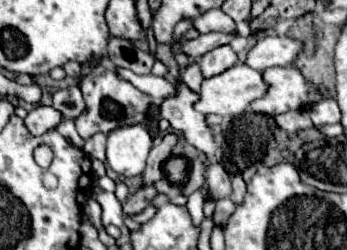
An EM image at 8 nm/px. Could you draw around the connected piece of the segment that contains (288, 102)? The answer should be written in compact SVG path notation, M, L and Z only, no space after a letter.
M273 67L263 71L263 77L269 83L269 91L263 99L251 103L255 113L273 117L279 113L305 109L325 99L325 95L309 83L297 67Z

